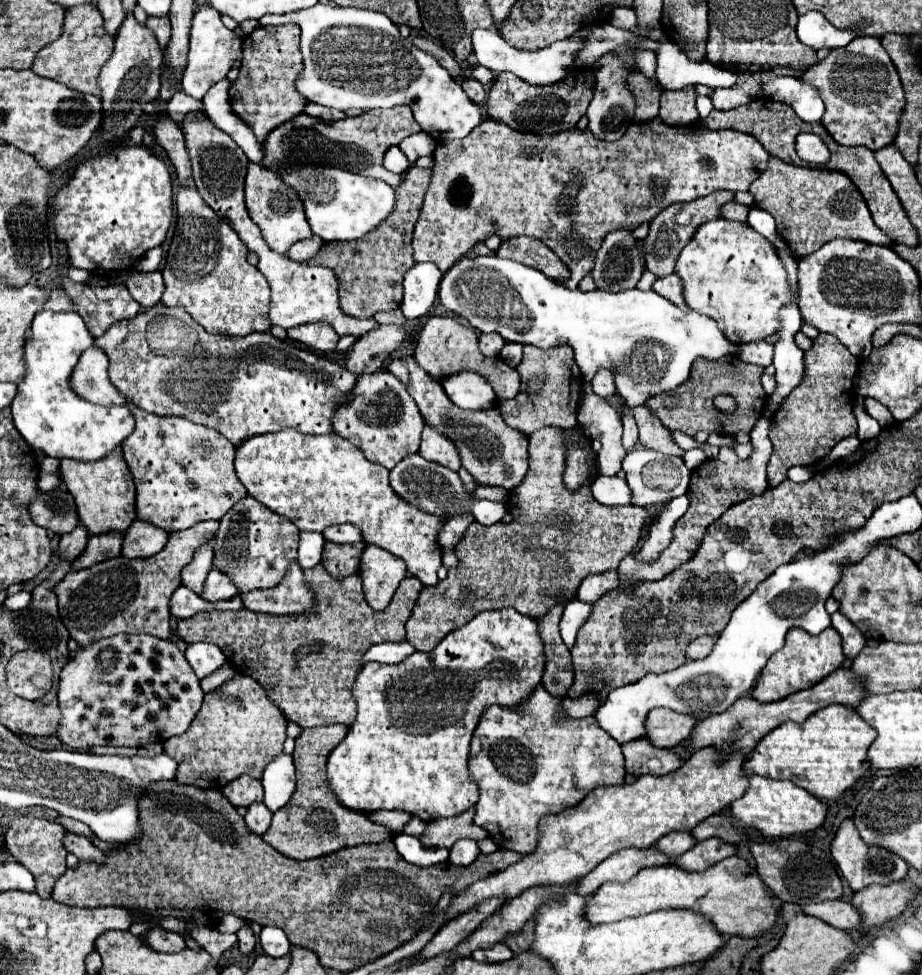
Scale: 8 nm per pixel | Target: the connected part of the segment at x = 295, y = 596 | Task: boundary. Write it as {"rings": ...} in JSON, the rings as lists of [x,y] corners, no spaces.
{"rings":[[[292,561],[288,565],[284,579],[276,587],[254,589],[240,593],[240,597],[246,609],[274,615],[300,615],[318,605],[314,589],[306,583],[304,569],[298,561]]]}

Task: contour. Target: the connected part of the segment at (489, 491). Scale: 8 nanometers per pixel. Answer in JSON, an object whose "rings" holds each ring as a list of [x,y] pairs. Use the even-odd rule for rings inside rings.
{"rings":[[[476,487],[474,491],[478,497],[484,497],[484,499],[490,499],[490,501],[504,501],[508,491],[500,489],[500,487]]]}

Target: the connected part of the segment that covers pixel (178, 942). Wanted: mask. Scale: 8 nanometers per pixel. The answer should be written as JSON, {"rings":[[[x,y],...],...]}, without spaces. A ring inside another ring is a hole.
{"rings":[[[152,927],[148,929],[148,933],[144,933],[144,943],[160,953],[176,953],[180,949],[186,947],[184,937],[176,935],[176,933],[168,933],[162,927]]]}

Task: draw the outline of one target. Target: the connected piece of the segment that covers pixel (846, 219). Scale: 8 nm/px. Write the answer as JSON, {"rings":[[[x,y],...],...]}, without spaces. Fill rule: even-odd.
{"rings":[[[770,157],[766,171],[756,181],[752,181],[750,193],[754,197],[752,205],[768,211],[776,219],[778,235],[798,259],[814,253],[836,237],[892,247],[892,241],[874,225],[860,191],[844,173],[794,167],[776,157]]]}

